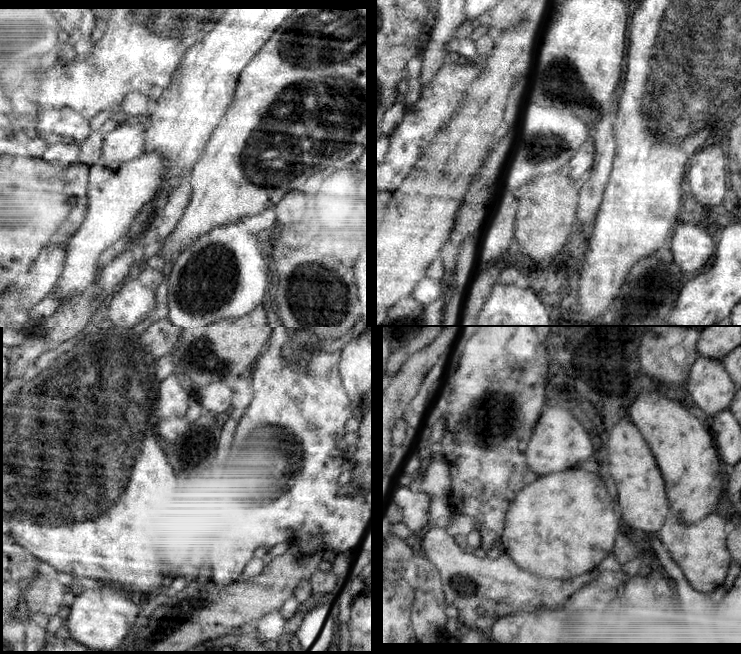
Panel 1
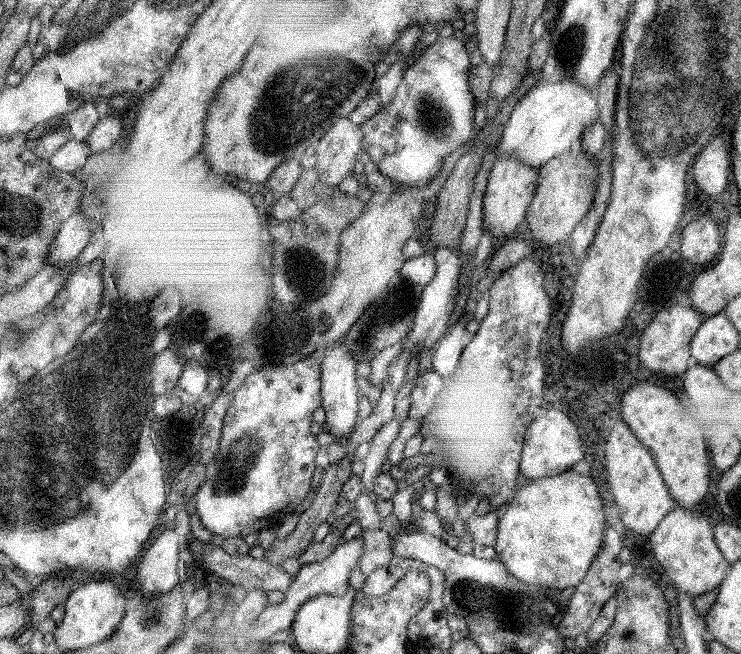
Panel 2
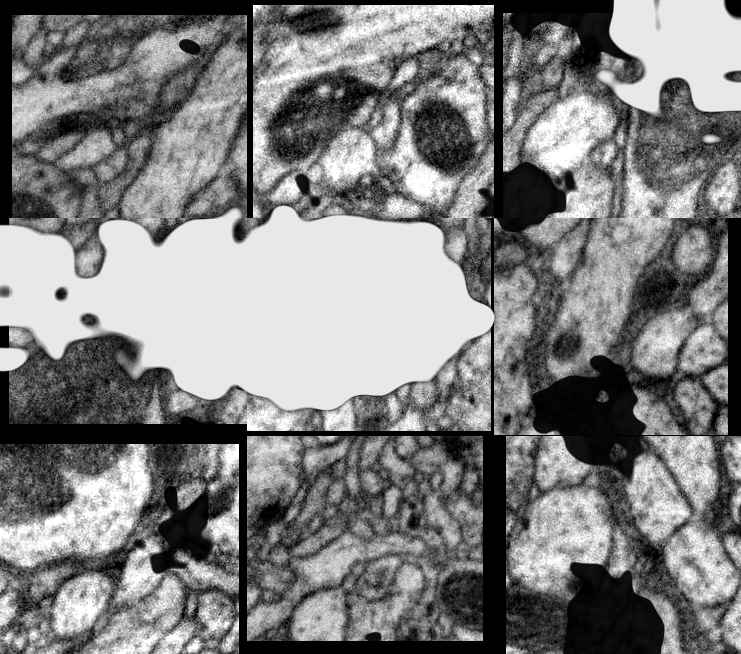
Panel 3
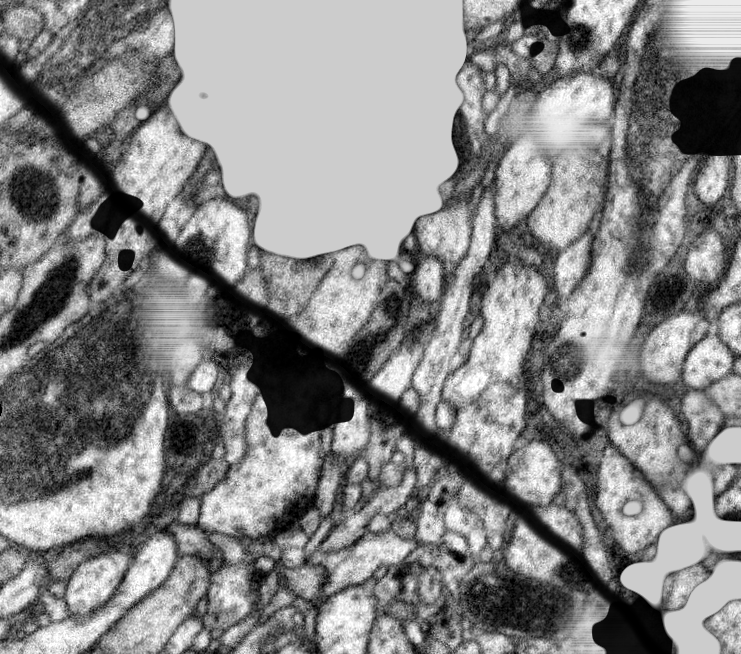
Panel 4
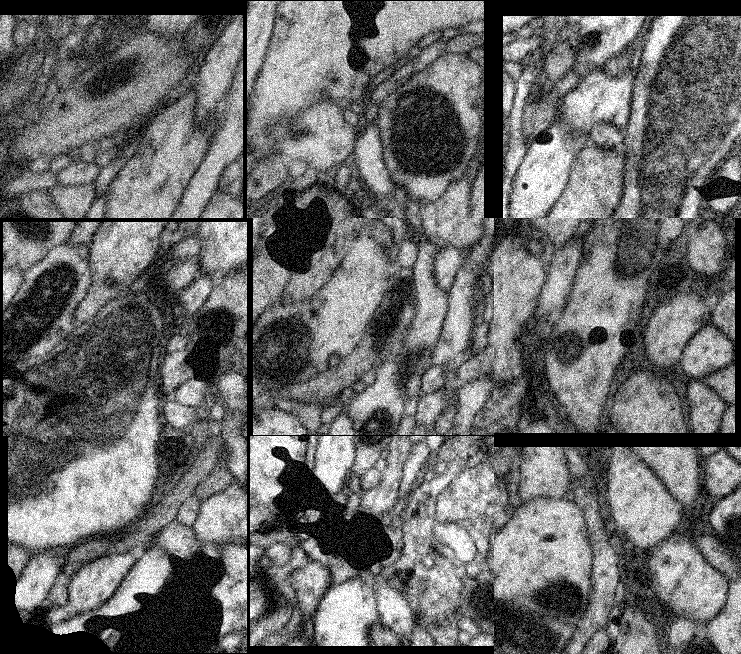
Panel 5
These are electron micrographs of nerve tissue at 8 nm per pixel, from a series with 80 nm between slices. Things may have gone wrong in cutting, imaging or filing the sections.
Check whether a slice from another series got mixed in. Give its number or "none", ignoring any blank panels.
none

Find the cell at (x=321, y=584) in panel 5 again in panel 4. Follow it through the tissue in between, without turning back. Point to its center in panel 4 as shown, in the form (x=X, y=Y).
(x=306, y=581)

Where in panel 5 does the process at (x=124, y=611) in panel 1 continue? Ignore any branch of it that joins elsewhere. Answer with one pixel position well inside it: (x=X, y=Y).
(x=97, y=581)

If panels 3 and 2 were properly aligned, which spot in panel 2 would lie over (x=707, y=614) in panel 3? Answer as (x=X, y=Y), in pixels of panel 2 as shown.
(x=692, y=602)

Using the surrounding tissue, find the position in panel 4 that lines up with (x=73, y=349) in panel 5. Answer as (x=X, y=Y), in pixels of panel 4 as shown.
(x=82, y=334)

